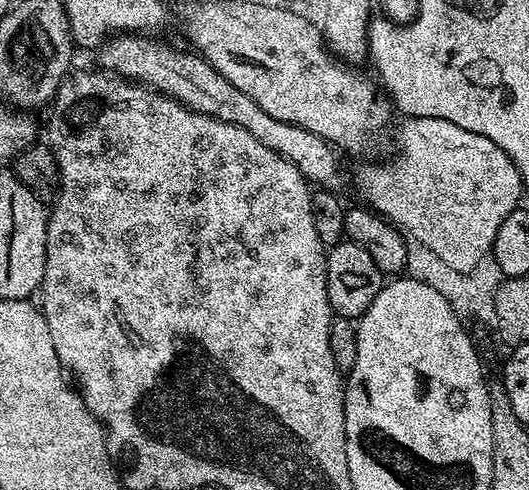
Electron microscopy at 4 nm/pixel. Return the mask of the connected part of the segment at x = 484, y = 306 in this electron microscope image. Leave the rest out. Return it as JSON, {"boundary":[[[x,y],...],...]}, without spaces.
{"boundary":[[[413,243],[408,246],[406,257],[406,274],[436,288],[445,299],[449,300],[456,314],[460,318],[479,319],[481,321],[490,322],[495,316],[495,293],[499,289],[499,285],[504,280],[504,275],[500,271],[494,256],[489,255],[477,263],[475,268],[469,273],[453,271],[450,266],[446,266],[444,262],[430,249],[423,244]]]}

